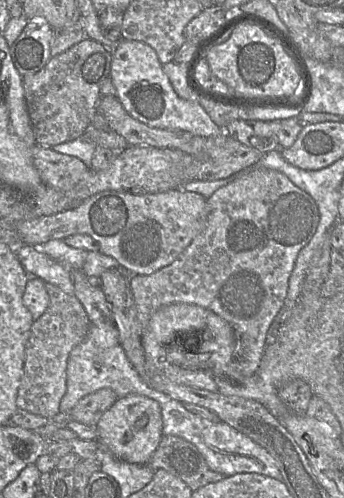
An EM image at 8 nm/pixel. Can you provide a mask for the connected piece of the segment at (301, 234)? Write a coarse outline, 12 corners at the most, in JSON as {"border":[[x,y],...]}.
{"border":[[255,165],[206,199],[170,265],[130,275],[142,333],[170,304],[234,331],[254,375],[315,200]]}

